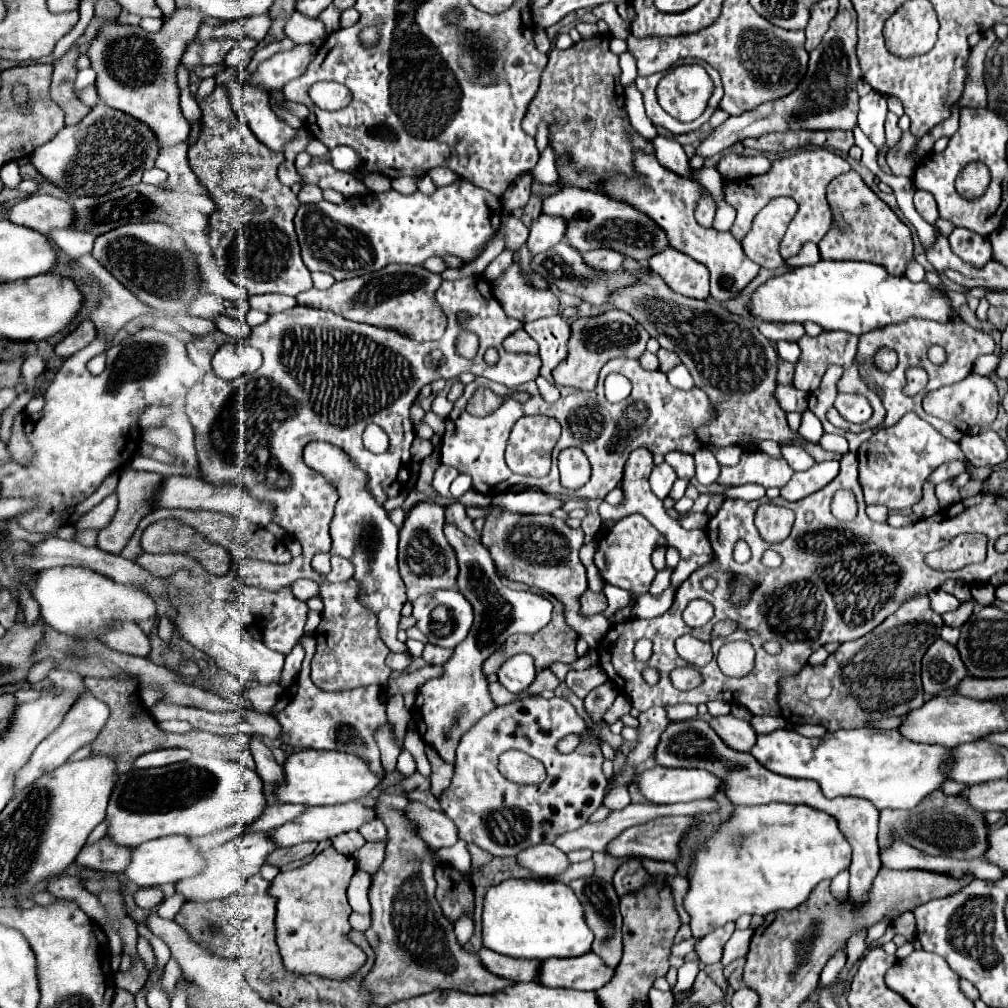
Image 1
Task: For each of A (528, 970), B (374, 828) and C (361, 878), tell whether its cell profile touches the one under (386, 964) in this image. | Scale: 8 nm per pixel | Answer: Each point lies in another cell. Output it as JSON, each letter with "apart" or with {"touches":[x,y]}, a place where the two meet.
{"A":{"touches":[492,971]},"B":{"touches":[386,830]},"C":{"touches":[367,895]}}

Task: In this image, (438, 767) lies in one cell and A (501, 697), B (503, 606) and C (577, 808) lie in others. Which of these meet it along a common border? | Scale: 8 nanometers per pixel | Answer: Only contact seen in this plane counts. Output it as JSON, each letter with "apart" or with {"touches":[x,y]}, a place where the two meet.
{"A":"apart","B":{"touches":[438,754]},"C":{"touches":[450,783]}}

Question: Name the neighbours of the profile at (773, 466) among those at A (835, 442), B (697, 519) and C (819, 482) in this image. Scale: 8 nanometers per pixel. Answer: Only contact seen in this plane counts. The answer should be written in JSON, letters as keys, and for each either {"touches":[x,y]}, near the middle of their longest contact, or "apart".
{"A":"apart","B":"apart","C":{"touches":[788,481]}}

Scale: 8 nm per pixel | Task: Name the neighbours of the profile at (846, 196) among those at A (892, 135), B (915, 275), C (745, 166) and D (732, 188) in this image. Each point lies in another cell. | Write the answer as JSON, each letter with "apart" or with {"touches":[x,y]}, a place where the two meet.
{"A":"apart","B":{"touches":[906,265]},"C":"apart","D":{"touches":[829,204]}}

